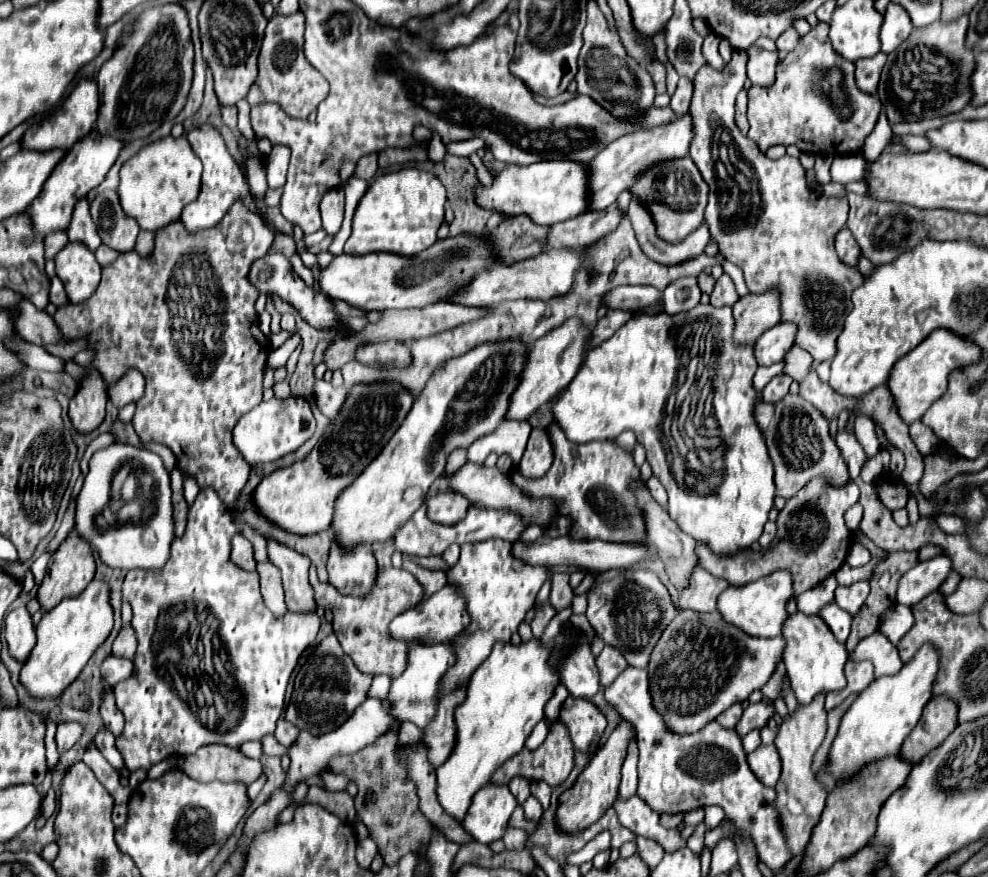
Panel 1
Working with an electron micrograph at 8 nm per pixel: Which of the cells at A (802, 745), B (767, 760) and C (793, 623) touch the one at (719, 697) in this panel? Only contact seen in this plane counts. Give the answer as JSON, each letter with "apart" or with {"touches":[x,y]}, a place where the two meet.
{"A":"apart","B":"apart","C":{"touches":[783,646]}}

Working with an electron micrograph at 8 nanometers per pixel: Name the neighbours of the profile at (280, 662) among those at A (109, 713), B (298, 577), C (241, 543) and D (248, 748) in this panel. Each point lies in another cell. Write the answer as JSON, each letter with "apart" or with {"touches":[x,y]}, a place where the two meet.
{"A":{"touches":[120,711]},"B":{"touches":[300,613]},"C":{"touches":[233,561]},"D":{"touches":[249,740]}}

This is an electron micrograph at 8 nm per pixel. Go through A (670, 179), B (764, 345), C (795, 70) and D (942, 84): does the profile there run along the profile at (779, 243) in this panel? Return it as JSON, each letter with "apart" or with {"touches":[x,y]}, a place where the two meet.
{"A":{"touches":[704,181]},"B":{"touches":[795,326]},"C":{"touches":[755,143]},"D":"apart"}

